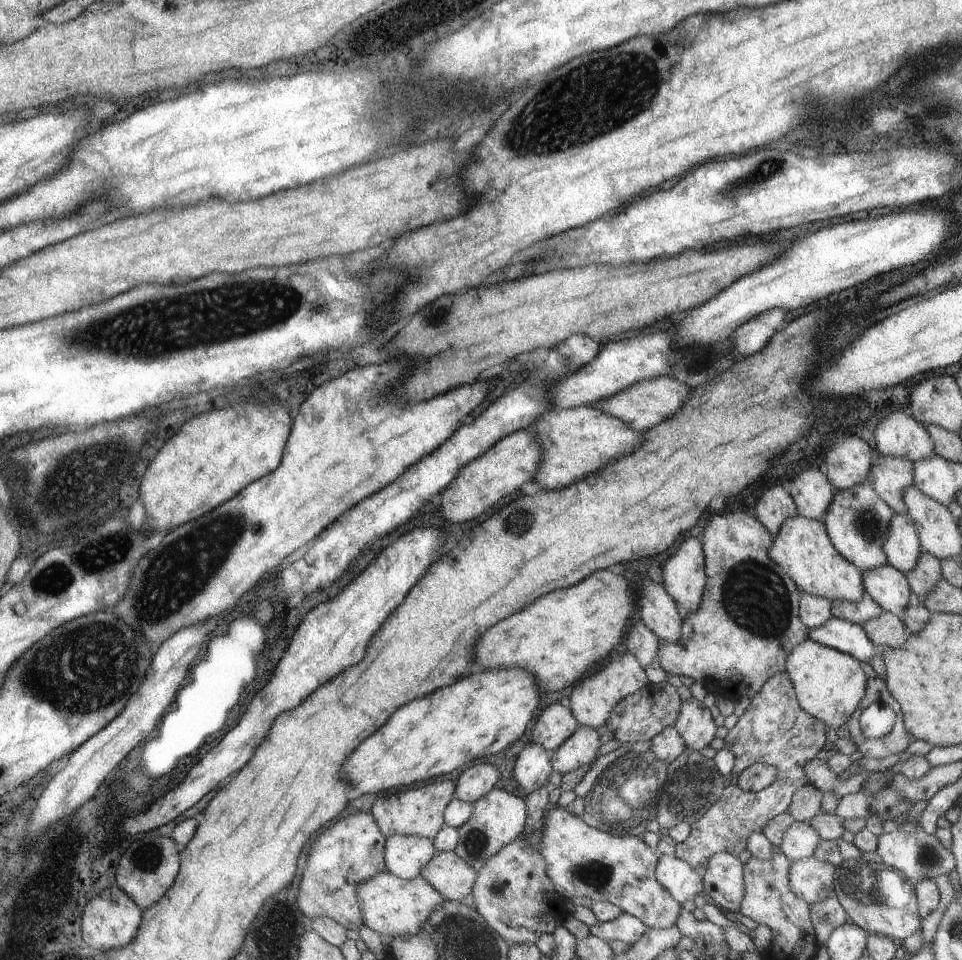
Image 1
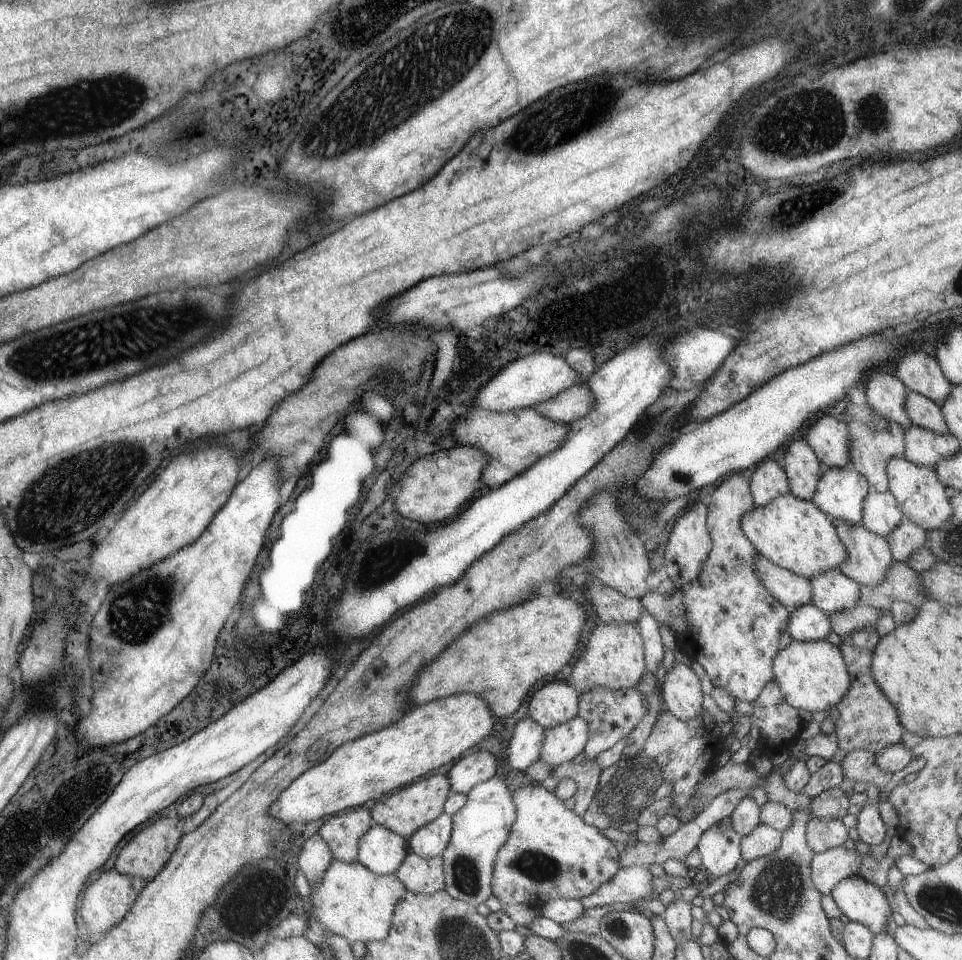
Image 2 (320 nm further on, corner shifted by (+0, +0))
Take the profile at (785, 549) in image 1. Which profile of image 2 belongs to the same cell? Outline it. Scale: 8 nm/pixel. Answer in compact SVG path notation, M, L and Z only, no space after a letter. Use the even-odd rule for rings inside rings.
M790 492L746 512L741 518L741 527L758 555L807 580L810 576L834 569L846 559L846 547L831 518L810 500L800 499Z

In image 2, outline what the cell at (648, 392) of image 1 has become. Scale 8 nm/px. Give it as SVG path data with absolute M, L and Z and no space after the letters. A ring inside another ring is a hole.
M585 384L565 388L550 399L538 402L531 408L556 423L568 424L576 421L594 405L594 398Z

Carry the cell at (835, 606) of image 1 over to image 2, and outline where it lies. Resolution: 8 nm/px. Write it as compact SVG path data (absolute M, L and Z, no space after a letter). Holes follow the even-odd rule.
M837 567L810 576L810 603L824 613L845 610L856 604L858 583L847 578Z

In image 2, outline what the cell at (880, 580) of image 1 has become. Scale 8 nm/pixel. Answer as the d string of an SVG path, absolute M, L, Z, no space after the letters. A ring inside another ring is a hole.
M833 518L831 521L846 547L846 559L837 568L859 585L878 585L886 577L886 570L893 560L889 542L861 523L851 524Z

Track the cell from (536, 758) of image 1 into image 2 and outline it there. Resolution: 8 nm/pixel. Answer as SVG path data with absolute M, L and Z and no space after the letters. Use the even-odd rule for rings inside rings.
M531 717L519 719L515 723L515 728L511 730L511 740L507 748L507 764L515 771L524 772L532 763L540 758L540 748L543 742L544 728L535 722Z

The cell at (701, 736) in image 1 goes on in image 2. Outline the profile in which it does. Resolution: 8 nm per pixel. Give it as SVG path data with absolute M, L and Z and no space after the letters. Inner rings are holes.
M673 663L660 686L666 711L679 720L689 720L701 712L699 679L687 666Z

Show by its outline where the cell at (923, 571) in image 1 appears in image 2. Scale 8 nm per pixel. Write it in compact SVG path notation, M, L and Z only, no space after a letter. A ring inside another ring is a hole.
M903 516L900 523L886 534L885 540L889 542L893 560L902 563L911 552L927 542L925 530L907 516Z

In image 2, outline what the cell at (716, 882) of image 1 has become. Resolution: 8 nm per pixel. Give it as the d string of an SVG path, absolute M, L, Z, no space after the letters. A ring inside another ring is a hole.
M715 823L695 843L702 865L715 877L731 872L741 857L741 837L730 826Z

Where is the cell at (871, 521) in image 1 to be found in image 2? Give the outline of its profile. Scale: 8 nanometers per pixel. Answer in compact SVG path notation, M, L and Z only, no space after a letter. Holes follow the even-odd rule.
M849 465L843 468L824 468L810 501L833 520L841 519L851 524L861 523L862 502L870 491L869 486L868 480Z

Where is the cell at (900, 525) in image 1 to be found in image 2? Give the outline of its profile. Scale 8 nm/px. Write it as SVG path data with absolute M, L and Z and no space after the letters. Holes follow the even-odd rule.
M870 489L866 494L862 502L861 524L872 533L885 538L900 523L902 517L902 509L888 490L877 492Z

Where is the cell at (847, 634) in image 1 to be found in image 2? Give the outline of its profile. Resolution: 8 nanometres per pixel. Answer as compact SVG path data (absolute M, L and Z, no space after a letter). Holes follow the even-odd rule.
M803 603L796 609L787 609L789 635L793 641L816 641L823 639L831 632L827 613L811 603Z

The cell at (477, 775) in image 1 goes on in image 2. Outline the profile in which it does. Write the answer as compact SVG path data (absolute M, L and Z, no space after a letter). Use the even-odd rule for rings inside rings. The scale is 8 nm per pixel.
M481 750L459 759L450 769L452 790L467 794L475 783L490 779L497 770L497 762L489 752Z

